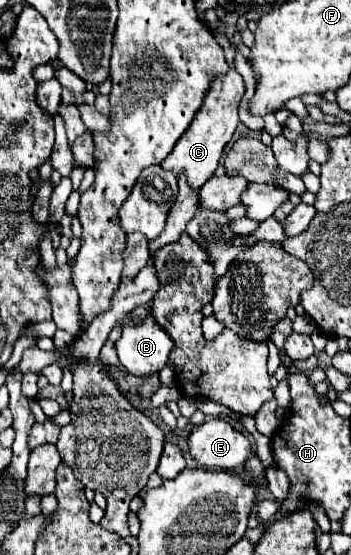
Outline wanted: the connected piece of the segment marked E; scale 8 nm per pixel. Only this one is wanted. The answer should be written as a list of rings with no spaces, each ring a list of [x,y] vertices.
[[[213,419],[189,433],[189,453],[205,469],[233,469],[251,455],[249,439],[227,421]]]

